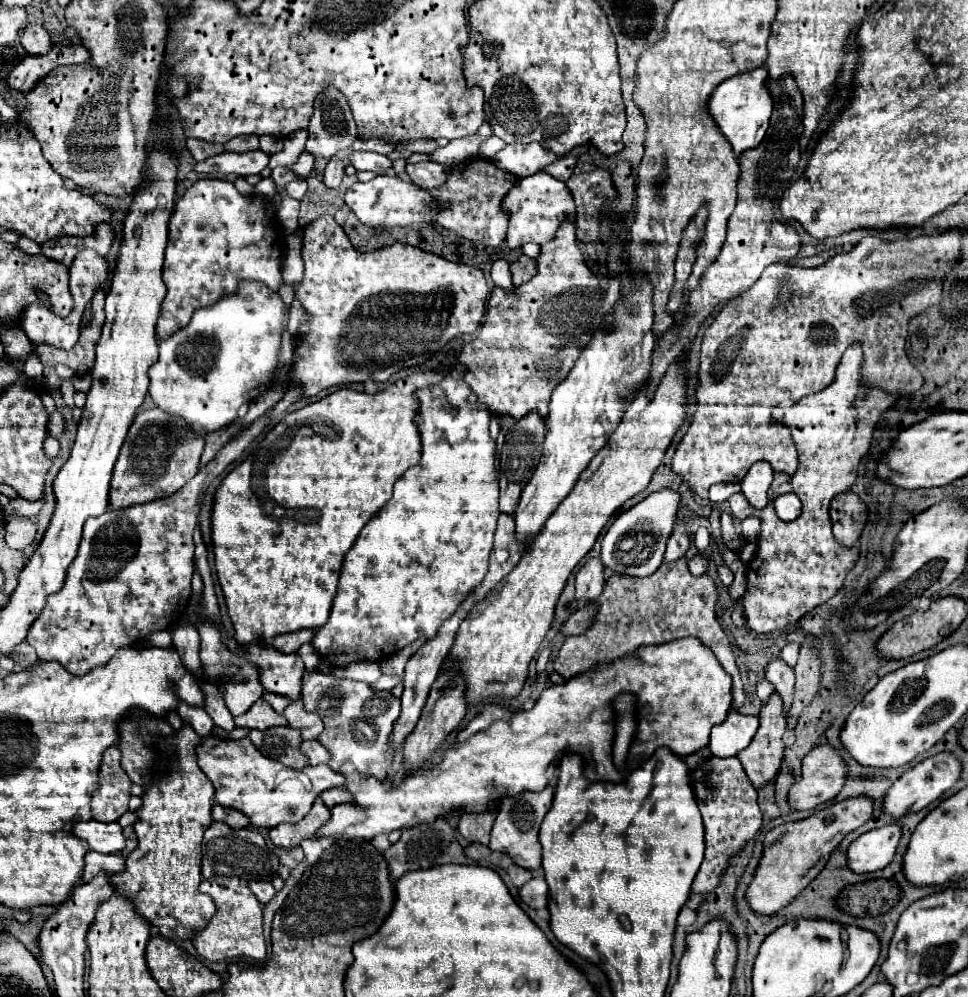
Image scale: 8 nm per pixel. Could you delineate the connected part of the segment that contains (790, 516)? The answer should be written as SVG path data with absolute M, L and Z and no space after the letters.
M794 492L782 494L782 496L778 496L778 498L774 500L774 510L776 510L778 518L784 520L784 522L796 520L796 518L800 516L800 508L802 508L802 506L800 506L800 500L798 500L798 496L796 496Z

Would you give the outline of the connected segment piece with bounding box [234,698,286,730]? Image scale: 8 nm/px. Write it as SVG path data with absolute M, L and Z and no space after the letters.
M258 700L252 704L252 708L234 718L236 726L246 726L246 728L254 728L254 730L266 730L266 728L272 728L272 726L286 726L286 718L278 712L272 710L272 706L266 702L266 700Z

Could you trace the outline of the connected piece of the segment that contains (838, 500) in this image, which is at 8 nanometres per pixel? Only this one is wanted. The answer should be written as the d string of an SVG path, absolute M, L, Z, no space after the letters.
M842 492L830 502L834 536L842 546L854 546L866 526L868 508L852 492Z

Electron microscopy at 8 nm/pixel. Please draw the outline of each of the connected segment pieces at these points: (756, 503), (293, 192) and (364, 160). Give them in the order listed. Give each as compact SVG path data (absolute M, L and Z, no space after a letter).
M756 462L744 476L740 486L742 486L742 494L746 496L746 500L752 508L760 510L768 504L766 492L772 484L772 474L774 474L774 470L768 462Z
M292 180L288 186L286 186L286 192L292 196L292 198L302 198L308 191L308 184L306 180Z
M350 152L350 164L354 164L356 170L372 170L372 172L384 172L392 168L392 162L376 152Z

